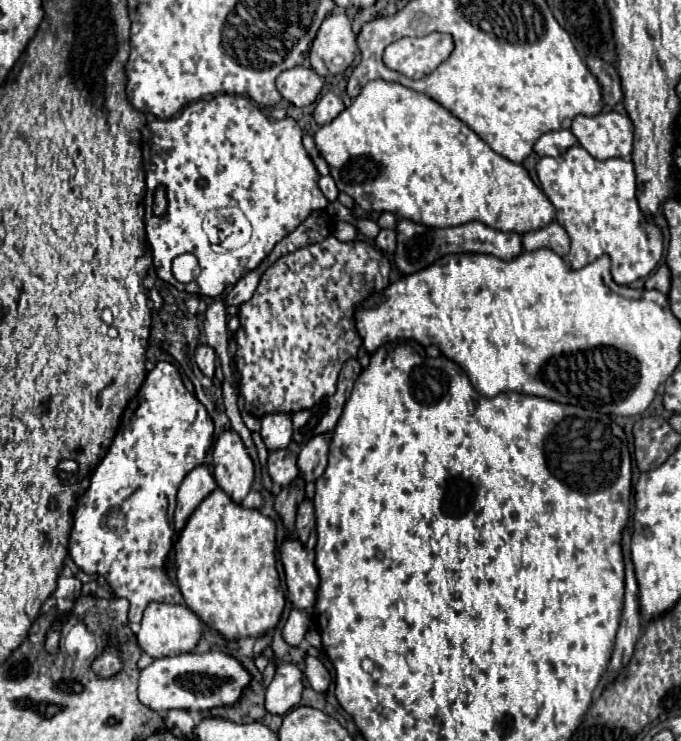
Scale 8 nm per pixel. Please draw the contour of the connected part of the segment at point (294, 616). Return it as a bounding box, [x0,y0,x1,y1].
[284,608,310,646]

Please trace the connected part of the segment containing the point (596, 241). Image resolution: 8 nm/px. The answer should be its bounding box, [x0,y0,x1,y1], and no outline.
[536,144,664,284]

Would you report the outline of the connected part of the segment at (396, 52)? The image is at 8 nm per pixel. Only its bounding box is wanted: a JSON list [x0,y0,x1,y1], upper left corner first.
[384,32,454,78]

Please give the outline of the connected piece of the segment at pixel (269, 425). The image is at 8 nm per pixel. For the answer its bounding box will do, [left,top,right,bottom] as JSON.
[260,414,292,452]

